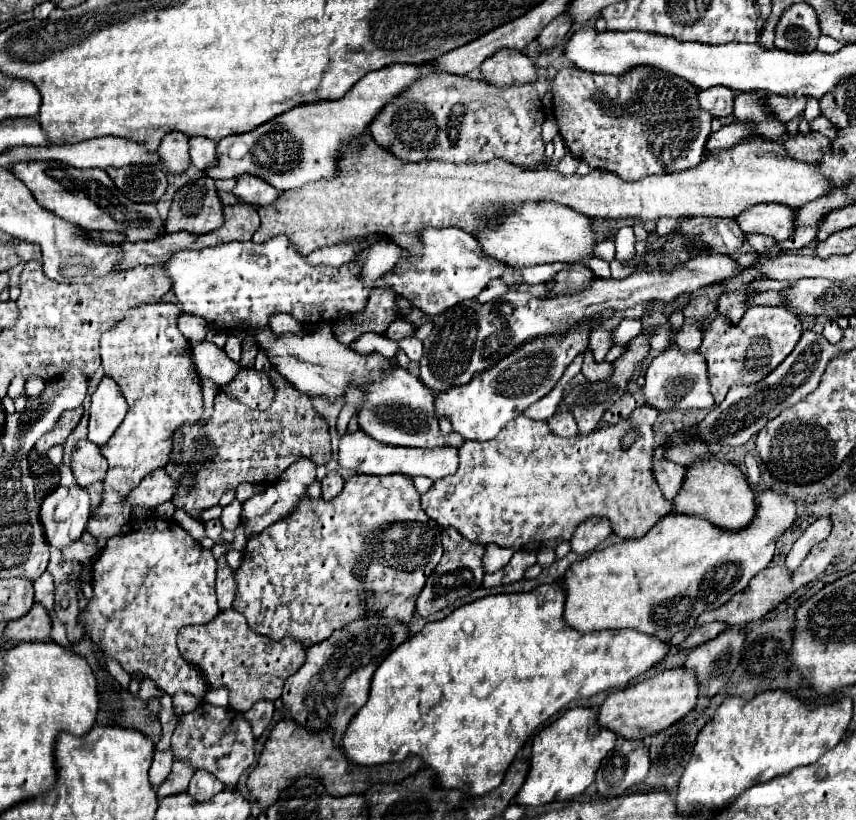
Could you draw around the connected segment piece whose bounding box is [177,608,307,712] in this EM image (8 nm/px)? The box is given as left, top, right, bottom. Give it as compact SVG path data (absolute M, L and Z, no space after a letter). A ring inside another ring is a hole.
M229 608L201 626L183 626L177 636L181 656L201 670L207 688L227 688L229 704L237 712L249 710L257 700L277 700L283 692L283 682L295 674L303 662L307 648L299 640L271 640L255 634L243 614Z

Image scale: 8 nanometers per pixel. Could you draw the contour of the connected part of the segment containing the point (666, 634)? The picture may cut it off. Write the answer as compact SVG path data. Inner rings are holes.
M763 490L763 492L757 494L755 500L757 500L757 514L755 514L755 518L751 520L751 524L749 524L747 528L743 528L743 530L737 530L737 532L719 530L713 522L707 522L707 520L703 520L703 518L691 518L691 516L687 516L687 514L669 514L669 516L661 518L643 538L639 538L639 540L623 540L623 542L619 542L619 544L613 544L613 546L609 546L609 548L603 548L603 550L593 552L589 558L585 558L585 560L581 560L581 562L575 562L575 564L569 568L569 572L567 572L565 580L563 580L563 582L565 582L565 590L567 590L565 622L567 622L571 628L579 630L579 632L595 632L595 630L607 630L607 628L611 628L611 630L615 630L615 628L633 628L633 630L639 630L639 632L649 634L649 636L659 636L661 640L671 640L673 634L677 634L677 632L681 632L681 630L689 632L689 630L695 626L695 622L697 622L697 618L699 618L701 612L705 612L705 610L715 610L715 608L723 606L725 602L729 602L729 600L733 598L733 594L741 592L741 590L749 584L749 580L751 580L759 570L763 570L763 568L769 566L769 562L773 560L773 554L775 554L775 542L777 542L777 540L793 526L793 522L797 520L797 508L795 508L795 498L793 498L793 496L781 494L781 492L777 492L777 490Z

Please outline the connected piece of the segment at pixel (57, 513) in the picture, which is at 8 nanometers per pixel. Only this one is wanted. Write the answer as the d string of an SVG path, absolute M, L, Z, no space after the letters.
M59 486L41 506L45 538L55 548L65 548L81 538L91 516L89 494L83 486Z

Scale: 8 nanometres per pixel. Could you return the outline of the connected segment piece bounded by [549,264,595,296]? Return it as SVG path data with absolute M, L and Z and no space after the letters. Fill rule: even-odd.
M573 266L571 270L561 270L557 274L557 282L555 282L555 288L549 292L551 296L557 294L557 292L579 292L587 286L591 286L591 282L595 280L593 272L587 268L587 266Z

